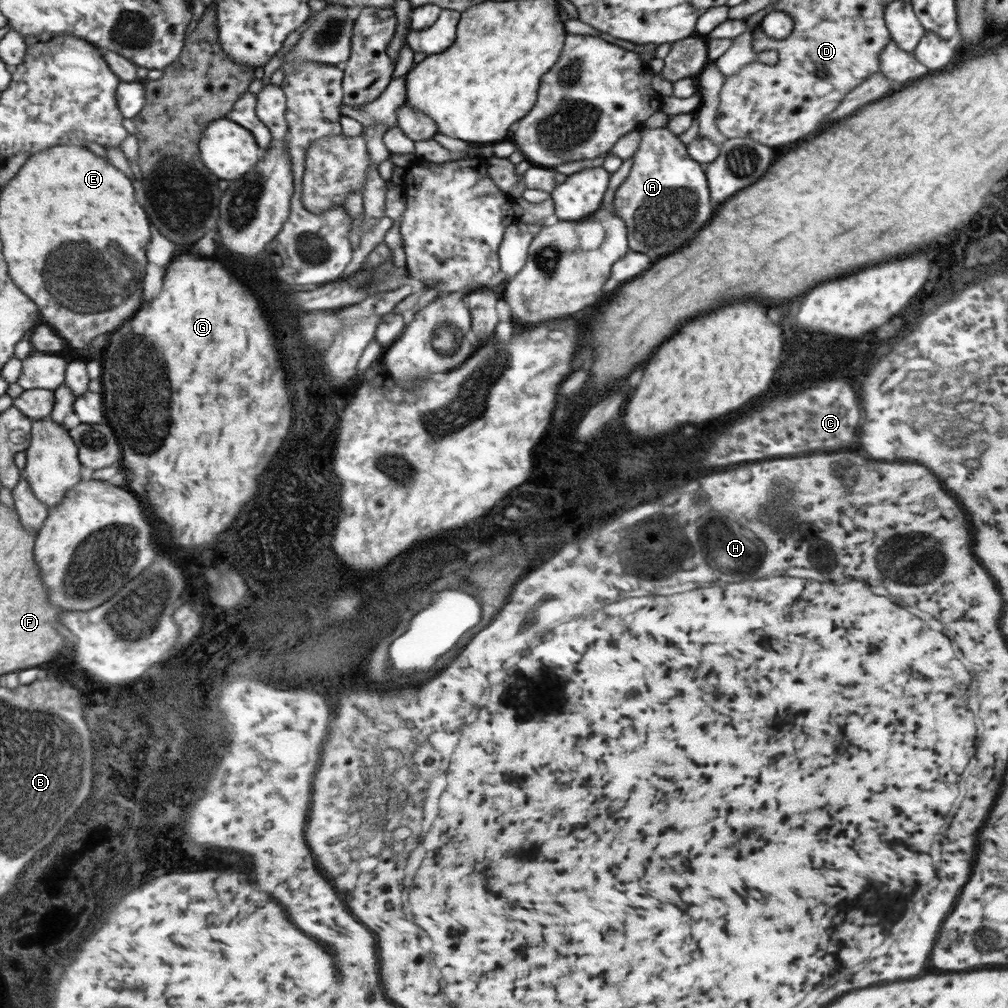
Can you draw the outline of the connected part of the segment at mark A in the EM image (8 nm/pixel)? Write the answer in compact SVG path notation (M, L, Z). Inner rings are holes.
M665 127L647 128L640 130L642 140L640 146L634 153L633 165L630 175L618 187L613 199L614 210L621 215L628 226L630 246L634 252L650 252L650 260L656 262L660 260L658 254L654 252L654 248L658 248L662 242L670 242L674 244L674 252L678 252L676 248L682 248L682 244L686 244L688 240L692 240L696 236L696 228L702 228L710 218L712 218L712 206L710 206L710 196L708 196L709 186L704 172L704 167L696 160L692 160L687 153L686 146L674 132Z

